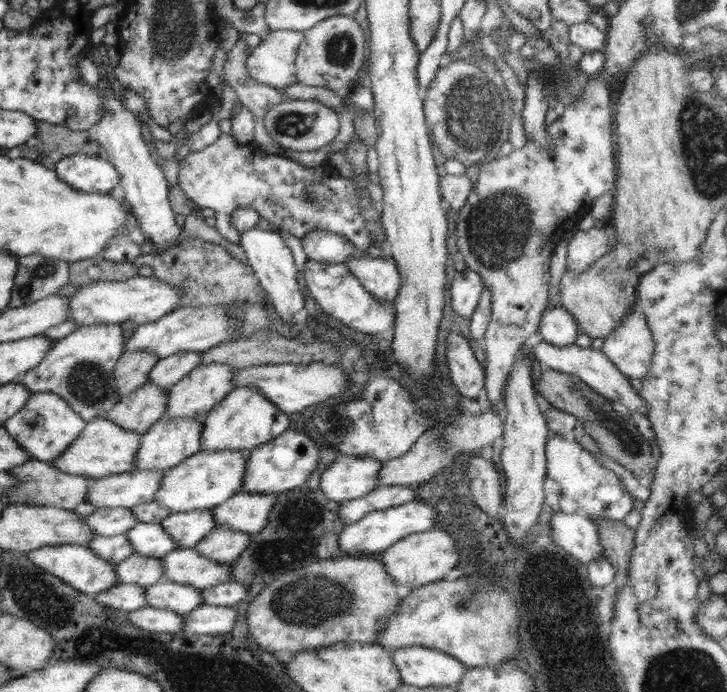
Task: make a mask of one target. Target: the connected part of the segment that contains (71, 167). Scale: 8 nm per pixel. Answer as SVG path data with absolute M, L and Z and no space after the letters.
M72 154L54 166L56 175L70 187L88 193L118 190L120 173L108 159L87 154Z

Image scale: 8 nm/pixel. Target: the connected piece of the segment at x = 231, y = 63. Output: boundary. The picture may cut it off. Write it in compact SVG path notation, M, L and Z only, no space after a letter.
M238 38L237 44L228 52L228 58L224 62L224 77L227 83L234 89L234 92L237 94L237 100L245 108L250 110L250 113L253 114L254 122L256 126L254 127L254 145L260 147L262 150L286 150L282 148L278 142L276 142L268 132L263 127L263 118L266 115L266 111L270 107L276 106L276 104L288 101L284 89L277 89L267 84L258 82L254 80L250 74L248 74L246 61L248 60L248 51L246 42L242 38Z

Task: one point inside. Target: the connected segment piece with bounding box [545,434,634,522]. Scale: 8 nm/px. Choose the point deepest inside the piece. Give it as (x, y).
(600, 495)

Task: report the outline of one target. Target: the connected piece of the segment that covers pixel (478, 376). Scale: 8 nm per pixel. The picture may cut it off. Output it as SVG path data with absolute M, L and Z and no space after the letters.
M457 330L446 336L449 376L458 392L471 401L478 401L485 389L485 369L476 359L468 340Z

